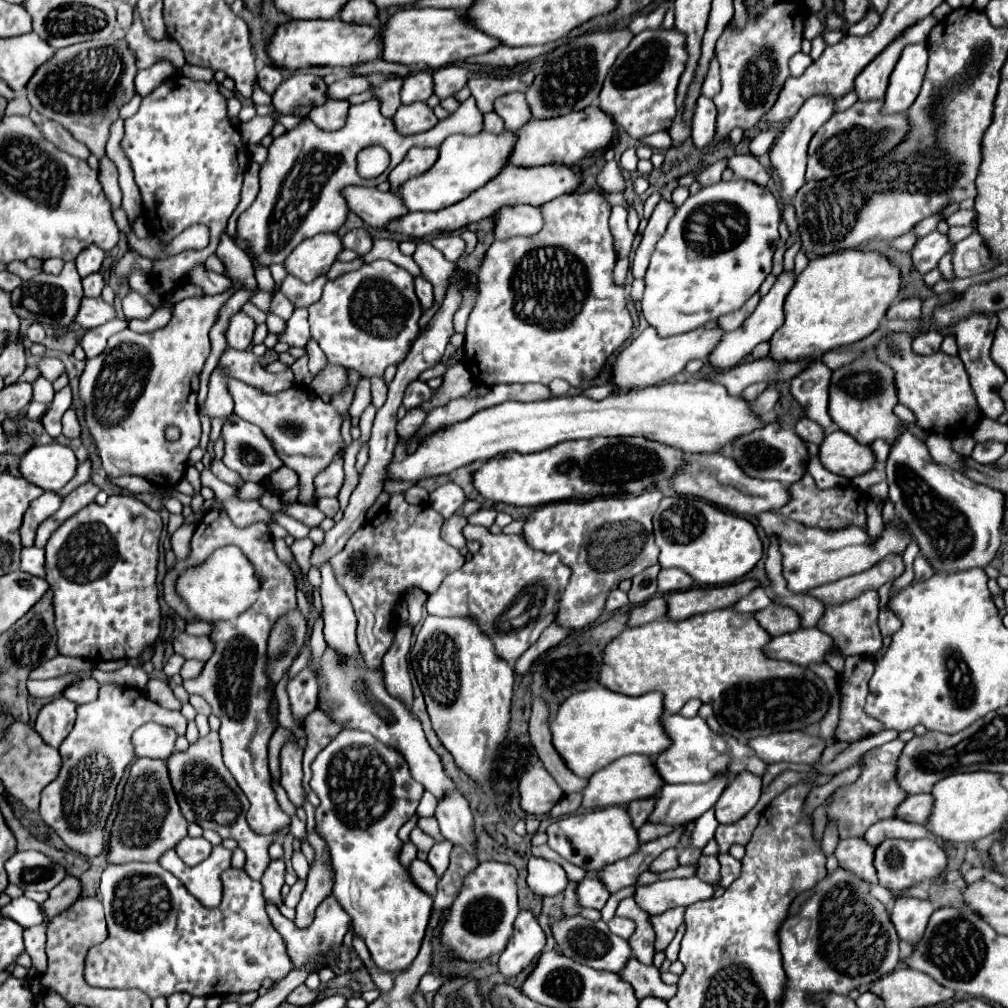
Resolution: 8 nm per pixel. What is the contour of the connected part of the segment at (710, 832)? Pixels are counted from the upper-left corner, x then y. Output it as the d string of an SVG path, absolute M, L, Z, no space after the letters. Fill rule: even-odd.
M706 811L700 819L694 821L694 831L690 835L690 847L702 849L710 839L714 839L714 831L718 827L718 821L714 817L714 811Z

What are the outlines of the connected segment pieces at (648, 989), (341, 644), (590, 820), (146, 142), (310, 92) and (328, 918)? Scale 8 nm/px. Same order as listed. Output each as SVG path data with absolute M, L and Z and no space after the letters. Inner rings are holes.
M630 957L626 967L618 973L626 983L632 985L636 999L644 999L648 995L660 997L660 999L672 999L676 995L674 985L666 985L660 979L660 973L654 965L644 965L636 957Z
M328 561L320 567L322 573L322 615L324 615L324 639L342 657L352 657L358 651L356 645L356 615L344 587L336 581L334 569Z
M606 807L600 811L574 813L574 815L562 817L560 821L556 819L554 823L548 825L546 833L548 833L548 845L570 863L582 867L584 871L612 865L632 855L640 847L638 833L632 827L632 823L628 823L628 811L622 807Z
M174 75L146 95L138 113L124 121L126 133L120 147L130 161L136 185L142 193L150 233L156 233L162 241L170 241L196 223L210 229L210 243L204 249L154 261L150 275L160 275L160 281L152 281L160 295L174 291L190 267L206 261L206 257L216 251L218 237L240 203L248 153L240 131L228 121L226 97L222 97L218 87L220 83L216 79L194 81L184 75Z
M292 75L272 93L272 105L280 115L304 117L310 107L326 101L326 83L316 75Z
M326 897L326 899L318 905L312 927L308 927L308 929L304 929L304 931L300 931L290 919L286 919L286 917L278 911L278 907L276 907L272 901L266 901L266 913L268 913L272 925L276 927L276 931L282 935L282 939L284 939L284 943L286 943L286 953L290 955L290 961L292 961L294 969L300 969L300 967L306 967L306 965L314 969L314 967L318 967L318 965L324 965L326 959L328 959L330 949L342 945L342 939L344 939L344 935L346 935L348 929L350 929L350 919L348 919L348 915L344 915L344 909L342 909L342 907L336 903L336 899L332 899L332 897Z

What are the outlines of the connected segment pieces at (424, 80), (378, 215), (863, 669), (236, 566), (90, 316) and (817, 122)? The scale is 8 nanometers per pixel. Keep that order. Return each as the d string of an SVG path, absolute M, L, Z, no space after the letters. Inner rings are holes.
M412 73L404 79L402 91L400 91L402 105L426 101L430 95L432 95L432 75L430 73Z
M346 187L350 211L354 211L370 227L386 227L390 221L408 213L404 201L396 193L384 193L368 187Z
M854 659L854 663L846 667L840 679L842 705L840 705L840 723L836 727L838 741L856 741L864 735L878 733L882 727L876 719L868 719L864 715L864 701L868 695L868 681L872 677L874 665L870 659Z
M234 545L214 551L206 563L182 573L178 579L178 593L184 597L188 609L194 611L200 621L234 619L252 605L256 591L258 579L252 571L252 563L248 563L246 555Z
M84 297L80 303L80 311L76 313L74 321L84 329L92 329L92 327L104 325L110 319L114 319L114 307L112 305L102 301L102 297L98 297L98 299Z
M824 95L808 99L804 103L804 107L788 121L788 125L784 127L784 131L780 133L780 137L772 145L770 163L772 163L772 167L776 169L776 173L780 177L780 195L782 195L784 203L792 203L796 191L806 183L804 173L806 173L806 149L808 149L808 143L810 143L814 131L818 127L822 127L822 123L826 123L832 113L834 113L834 99L828 99Z

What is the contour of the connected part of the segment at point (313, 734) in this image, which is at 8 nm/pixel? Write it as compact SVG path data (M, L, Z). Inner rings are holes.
M320 709L312 711L310 715L306 715L304 721L302 721L302 727L304 727L304 731L306 731L306 749L303 755L302 766L304 773L304 790L307 797L311 791L309 782L312 778L312 761L316 759L316 755L320 753L320 749L324 749L324 747L332 741L332 737L336 737L336 735L340 733L342 727L338 727L338 725L332 723L332 721L328 721L328 717L326 717Z

